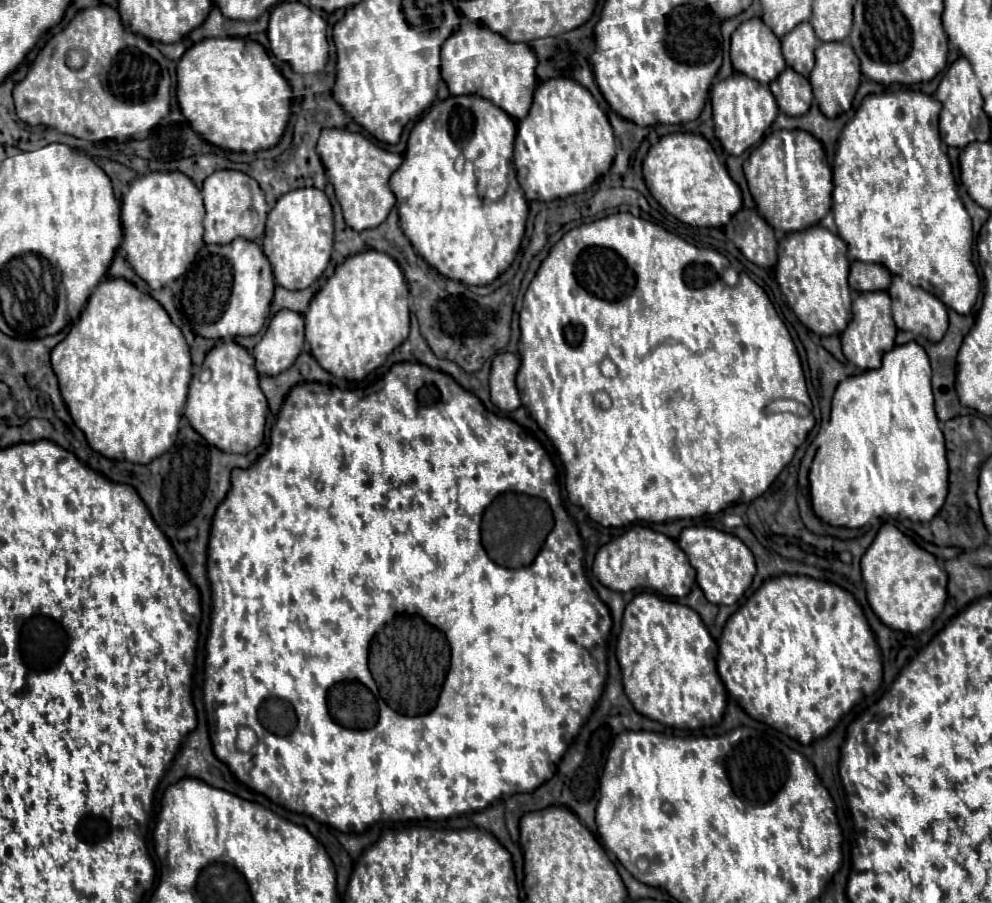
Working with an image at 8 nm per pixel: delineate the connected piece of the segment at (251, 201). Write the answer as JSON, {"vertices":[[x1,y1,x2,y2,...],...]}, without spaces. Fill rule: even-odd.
{"vertices":[[220,170,214,172,204,180,202,188,204,196,204,206,206,206,206,216,204,216,204,242,206,244,230,244,236,238,246,238,248,242,260,242,264,236,264,224,268,216,268,204,264,200,264,192,260,190,258,182,250,178,244,172,238,170]]}

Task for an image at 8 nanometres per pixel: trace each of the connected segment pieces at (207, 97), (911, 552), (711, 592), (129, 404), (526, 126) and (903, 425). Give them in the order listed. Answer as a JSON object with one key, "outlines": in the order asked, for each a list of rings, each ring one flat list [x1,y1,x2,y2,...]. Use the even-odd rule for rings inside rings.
{"outlines":[[[206,38,194,44,178,62,178,104,192,130,206,142,232,152,268,150,282,138,290,118,292,90,270,62,266,50,250,38]],[[892,524,880,528,872,546,862,556,862,578,870,608,880,622,892,630,918,634,930,628,946,602,948,576,940,568,938,560]],[[692,526,682,530,678,538,678,546,686,552,692,568,696,570,696,582,704,590,708,602,716,606,732,606,752,584,752,578,756,574,754,556,740,538,724,534,716,528]],[[106,278,106,280,100,282,100,286,92,292,84,312,80,314,80,320,76,324,72,324,68,336,52,350,52,368,54,368,56,378,60,382,60,392,62,392,62,398,68,406,68,412,70,412,74,424,84,432,84,436,88,440,88,446,92,450,100,452,102,456,106,456,110,460,128,460,128,462,134,462,134,464,148,464,154,458,168,452,172,448,172,444,176,442,178,424,180,424,180,418,182,418,182,410,184,410,186,396,188,396,188,384,190,384,190,378,192,378,190,350,188,350,188,344,186,344,180,328,170,320,166,310,150,294,140,292,128,280,124,280,124,278]],[[552,78,534,92,534,104,524,120,518,122,514,168,526,200,550,202,586,192,606,174,616,156,612,126,598,102,570,78]],[[908,342,902,346,894,346,888,354,884,354,882,358,882,366,878,370,866,370,858,376,846,378,838,384,836,392,834,392,831,402,831,413,828,428,819,431,816,441,818,450,816,456,812,460,810,466,810,502,812,502,812,510,814,514,830,524,830,526,844,526,844,528,860,528,864,526,872,516,882,516,886,512,892,514,902,514,912,522,930,522,938,510,944,506,946,494,948,494,948,460,946,460,946,444,944,444,944,434,938,426,938,418,934,412,934,396,932,396,932,370,930,370,930,362,928,356,924,352,924,348,916,342]]]}

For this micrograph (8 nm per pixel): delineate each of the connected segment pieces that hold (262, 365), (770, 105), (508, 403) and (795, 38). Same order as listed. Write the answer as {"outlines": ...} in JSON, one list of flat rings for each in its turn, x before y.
{"outlines":[[[280,310,272,320,262,336,262,340,254,346,254,358,256,358,256,370,258,374,276,376,292,366,292,362,298,358,304,346,304,318,300,314,292,314,292,310]],[[732,74,726,80,720,80,712,88,712,110,714,110,714,126,716,126,716,138,720,140,722,148,732,154,740,156,754,144,758,144,764,138,764,132,772,126,772,122,778,116,776,98,768,90,768,86,744,76,744,74]],[[510,352,498,354,492,362,490,398,504,412,512,412,520,408,520,394,516,388,518,368,520,368,520,358]],[[802,22,800,26,796,26,792,34,786,34,782,38,782,50,788,66,808,78,814,68,814,50,818,44,820,40,816,38,810,22]]]}

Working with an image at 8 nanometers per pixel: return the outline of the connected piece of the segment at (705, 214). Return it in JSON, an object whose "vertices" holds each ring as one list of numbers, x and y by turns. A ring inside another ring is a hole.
{"vertices":[[668,134,660,138,644,158,644,182,666,212,690,226,722,228,742,208,740,188,700,134]]}

